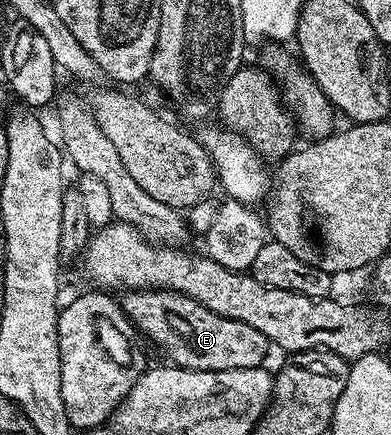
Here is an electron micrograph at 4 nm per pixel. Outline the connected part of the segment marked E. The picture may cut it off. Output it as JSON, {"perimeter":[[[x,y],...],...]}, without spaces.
{"perimeter":[[[128,290],[123,293],[122,307],[133,329],[149,336],[177,368],[190,370],[242,370],[265,363],[270,342],[262,330],[246,326],[234,318],[222,318],[194,298],[167,290]]]}

